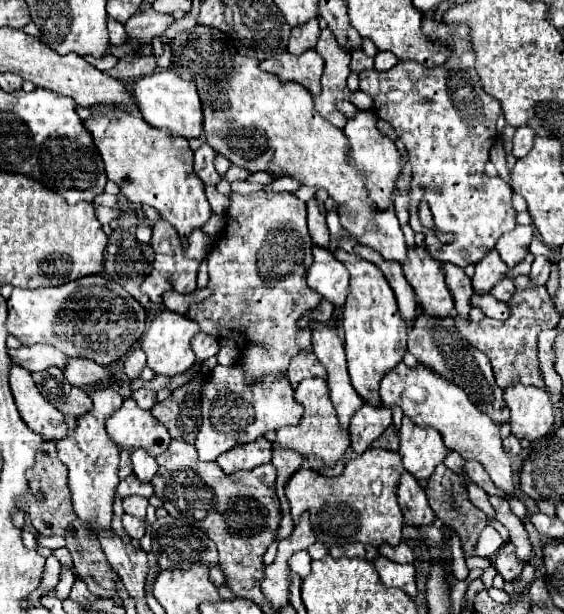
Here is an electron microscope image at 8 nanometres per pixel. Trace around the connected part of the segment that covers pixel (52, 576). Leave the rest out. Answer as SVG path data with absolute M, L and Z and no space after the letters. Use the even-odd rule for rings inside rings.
M49 556L47 558L47 568L45 568L45 574L43 574L43 582L39 584L37 592L45 594L45 592L53 590L57 586L59 578L61 578L61 564L59 564L59 560L55 556Z

